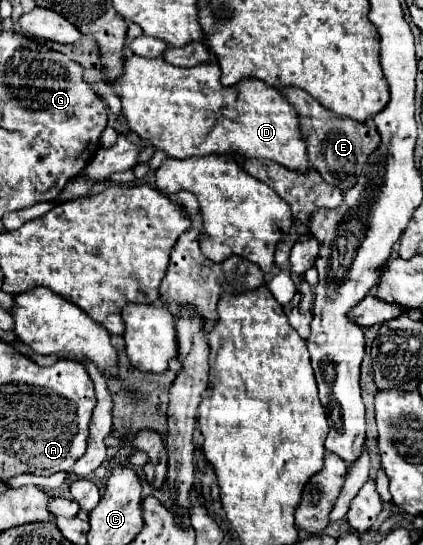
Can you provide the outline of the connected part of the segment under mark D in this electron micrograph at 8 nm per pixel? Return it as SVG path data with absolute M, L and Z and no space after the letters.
M131 55L125 59L125 73L115 83L117 95L123 105L123 117L131 131L141 139L149 141L155 149L163 151L169 157L185 159L193 155L211 155L211 153L237 153L241 157L269 159L291 171L309 171L311 163L307 159L307 147L299 127L299 115L289 105L289 101L273 87L267 87L263 81L247 79L239 83L237 89L225 87L221 83L219 65L201 63L197 67L175 67L157 59L145 59Z

